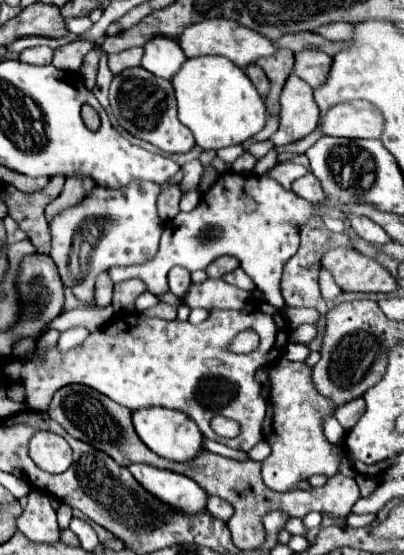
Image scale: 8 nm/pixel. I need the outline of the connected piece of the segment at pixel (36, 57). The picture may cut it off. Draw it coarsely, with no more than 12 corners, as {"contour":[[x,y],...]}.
{"contour":[[30,47],[20,61],[30,65],[50,65],[50,47]]}

